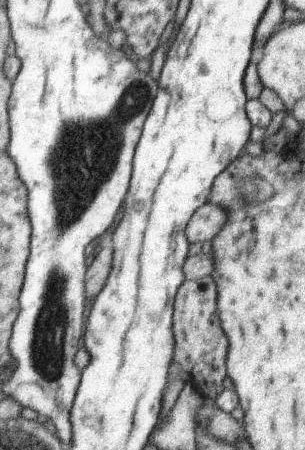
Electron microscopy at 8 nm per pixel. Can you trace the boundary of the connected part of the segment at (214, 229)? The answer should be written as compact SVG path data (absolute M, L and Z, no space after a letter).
M207 202L194 213L186 229L190 243L213 241L229 219L228 212L223 207Z

